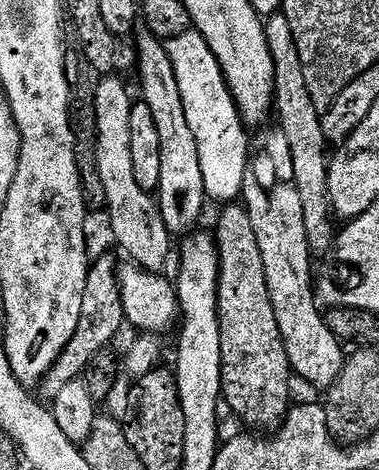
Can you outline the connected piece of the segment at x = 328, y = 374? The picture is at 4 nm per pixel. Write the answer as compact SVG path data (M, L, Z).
M301 285L293 299L285 297L285 303L281 301L281 307L277 303L271 304L292 372L298 378L300 376L303 380L322 387L322 390L329 390L342 371L346 354L341 349L342 342L327 327L322 310L319 311L316 306L319 306L319 303L314 286Z

